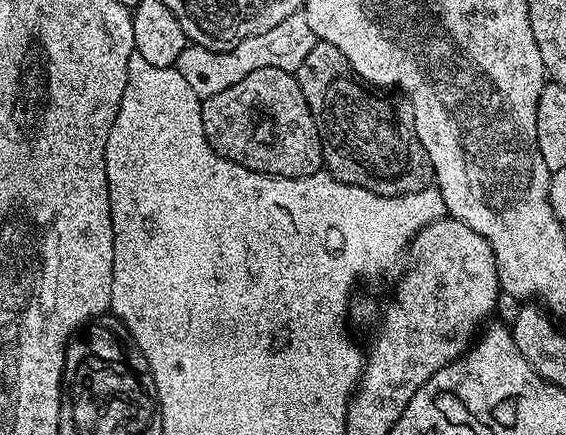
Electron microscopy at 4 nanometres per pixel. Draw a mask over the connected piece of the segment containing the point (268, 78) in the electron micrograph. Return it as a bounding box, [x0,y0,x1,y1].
[202,68,324,176]

